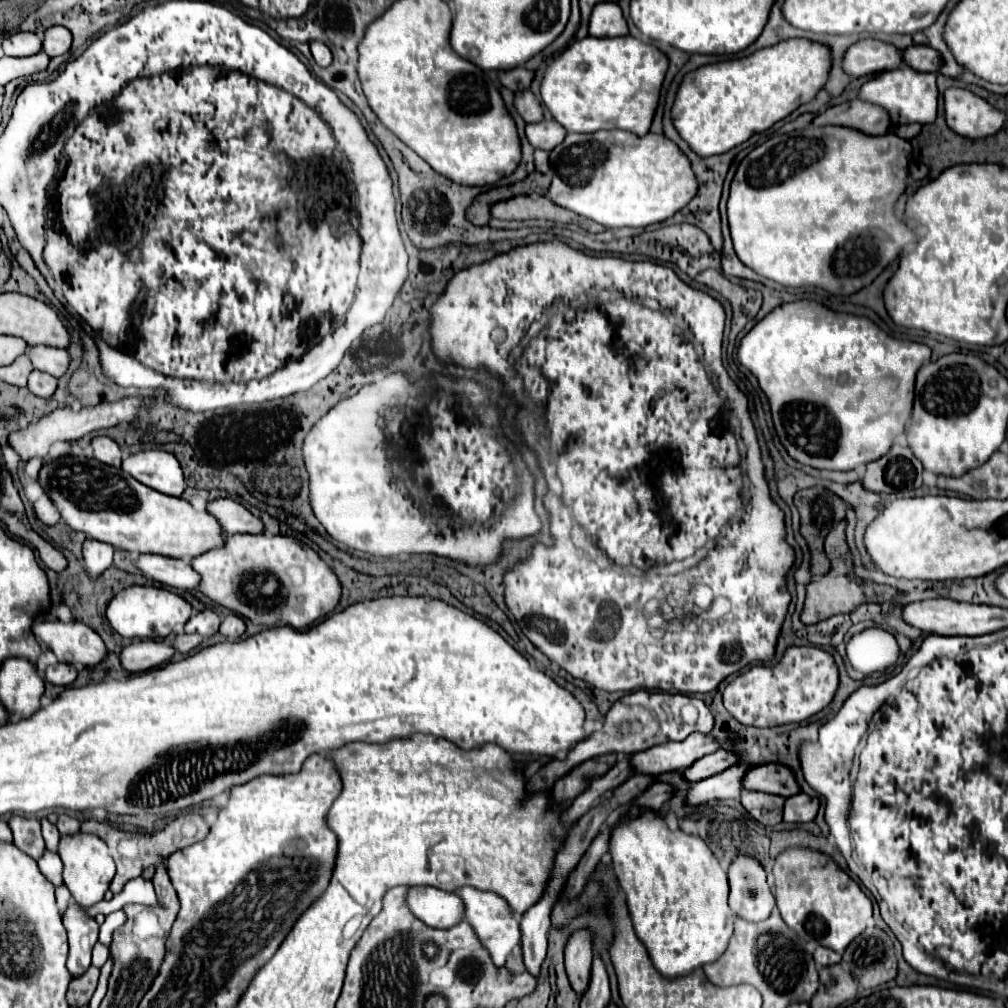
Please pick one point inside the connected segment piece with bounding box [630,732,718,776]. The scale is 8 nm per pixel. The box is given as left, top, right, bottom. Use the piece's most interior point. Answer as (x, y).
(671, 756)

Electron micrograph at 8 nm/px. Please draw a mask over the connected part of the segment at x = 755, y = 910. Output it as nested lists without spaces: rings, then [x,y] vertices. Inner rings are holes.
[[[736,856],[730,870],[730,908],[736,916],[750,922],[762,922],[774,908],[774,896],[766,882],[766,872],[758,860]]]

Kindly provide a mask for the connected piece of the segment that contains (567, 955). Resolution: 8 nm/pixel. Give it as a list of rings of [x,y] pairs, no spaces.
[[[580,928],[568,938],[564,950],[564,962],[572,988],[578,994],[582,994],[588,986],[592,964],[592,932],[588,928]]]

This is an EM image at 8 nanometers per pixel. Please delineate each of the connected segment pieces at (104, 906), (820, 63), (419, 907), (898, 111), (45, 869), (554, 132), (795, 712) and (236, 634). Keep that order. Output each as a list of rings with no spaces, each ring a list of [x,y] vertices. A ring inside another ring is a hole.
[[[142,876],[132,878],[124,890],[120,894],[116,894],[109,901],[102,900],[100,904],[96,904],[88,908],[88,916],[95,917],[102,913],[105,916],[120,910],[126,904],[144,904],[144,906],[154,906],[156,904],[156,894],[154,894],[154,886],[150,880],[142,880]]]
[[[794,38],[794,40],[774,44],[770,48],[762,48],[746,58],[702,66],[684,76],[676,92],[674,106],[670,110],[672,124],[674,128],[678,128],[678,134],[682,134],[682,140],[686,140],[688,146],[698,156],[716,156],[716,154],[728,152],[734,146],[746,142],[752,134],[768,130],[772,124],[792,114],[800,104],[810,102],[828,80],[828,70],[830,70],[828,48],[802,38]]]
[[[412,886],[406,904],[418,920],[432,928],[450,928],[462,922],[462,902],[452,892],[442,892],[432,886]]]
[[[900,66],[896,70],[880,72],[878,76],[868,80],[866,84],[862,84],[858,98],[884,108],[890,116],[890,128],[898,126],[898,124],[910,124],[910,122],[928,124],[928,122],[934,122],[936,110],[938,110],[936,74],[916,72],[910,66]]]
[[[46,850],[44,854],[46,854],[46,856],[42,856],[42,858],[38,860],[38,868],[40,868],[40,872],[42,872],[46,878],[50,878],[52,884],[58,888],[58,886],[62,886],[62,860],[60,860],[58,854],[50,854],[48,850]]]
[[[542,120],[542,122],[526,126],[526,138],[538,150],[550,152],[554,146],[558,146],[562,142],[564,136],[566,136],[564,128],[558,126],[558,122],[554,122],[554,120],[550,120],[550,122]]]
[[[790,646],[776,666],[753,664],[724,690],[726,710],[746,726],[782,726],[802,722],[826,708],[838,688],[838,668],[832,656],[814,646]]]
[[[236,614],[226,616],[224,622],[222,622],[222,626],[220,626],[220,634],[224,638],[228,638],[228,640],[240,640],[244,636],[244,630],[246,630],[246,626],[244,626],[242,618],[236,616]]]

